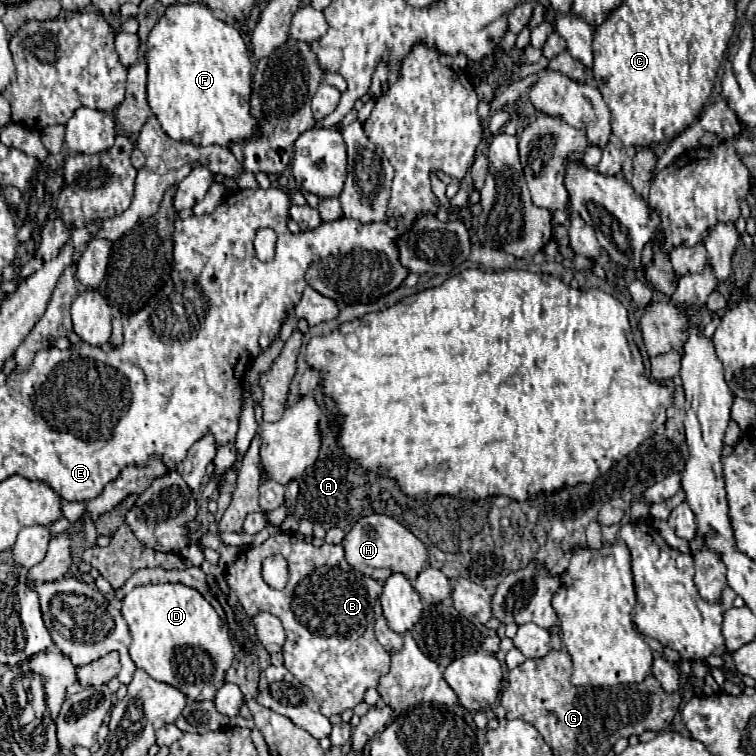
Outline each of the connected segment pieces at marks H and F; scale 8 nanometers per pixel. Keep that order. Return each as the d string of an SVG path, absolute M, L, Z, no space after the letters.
M367 515L359 519L353 525L353 529L345 535L343 547L345 547L345 559L347 563L351 563L351 567L382 583L390 577L392 571L401 573L409 581L413 581L421 573L421 569L427 565L425 545L399 521L387 515Z
M191 3L169 5L165 15L153 27L147 39L147 101L159 119L163 131L177 141L189 141L195 145L221 145L245 143L259 137L259 121L251 115L249 97L253 83L253 63L247 45L237 29L219 21L209 7Z

